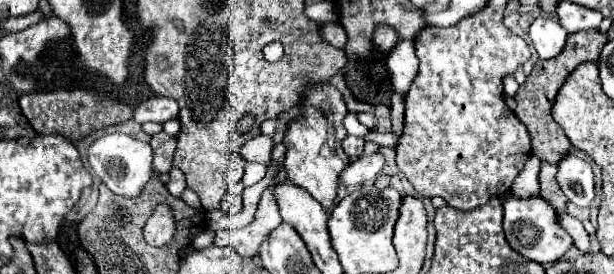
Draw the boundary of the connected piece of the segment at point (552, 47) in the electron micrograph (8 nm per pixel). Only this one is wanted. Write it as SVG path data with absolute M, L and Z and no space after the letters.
M537 17L531 23L529 37L539 59L553 59L557 57L567 41L567 31L551 17Z

